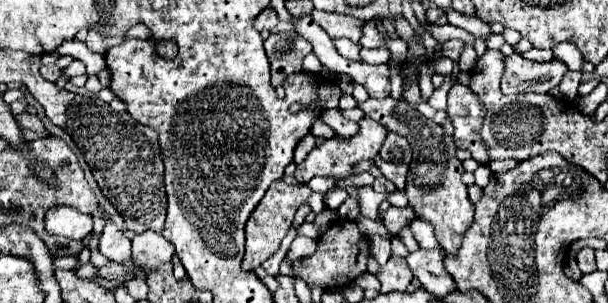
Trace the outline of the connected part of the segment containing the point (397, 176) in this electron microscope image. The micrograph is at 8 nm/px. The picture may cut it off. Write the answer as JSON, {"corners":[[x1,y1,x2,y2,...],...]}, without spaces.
{"corners":[[377,161,383,177,387,177,391,183,395,183,397,191,405,191,405,177,407,177,407,165,395,165,395,163,385,163]]}

